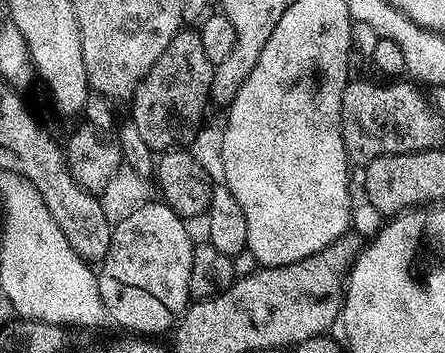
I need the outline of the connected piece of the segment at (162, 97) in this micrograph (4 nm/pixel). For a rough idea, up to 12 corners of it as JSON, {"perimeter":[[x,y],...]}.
{"perimeter":[[185,27],[130,98],[140,145],[188,147],[212,70]]}

